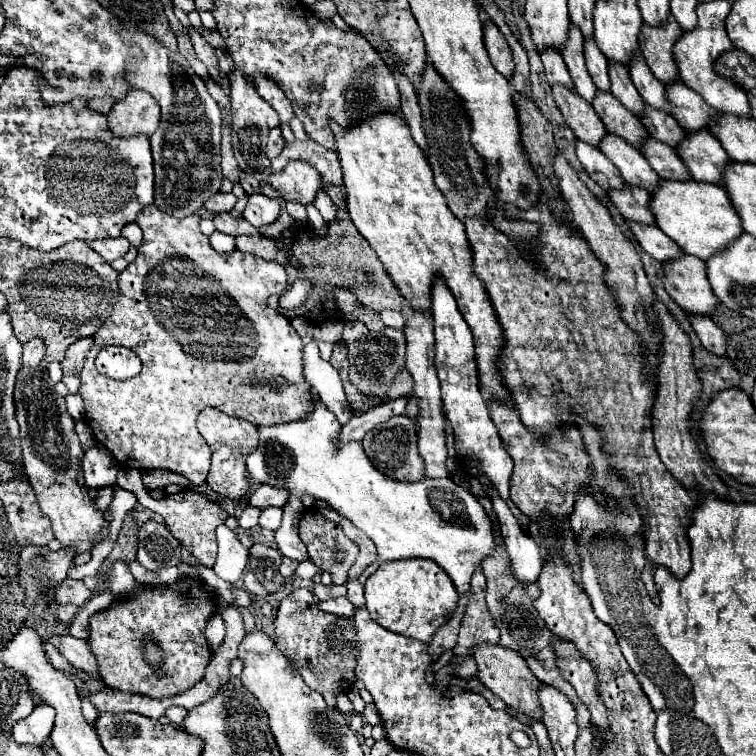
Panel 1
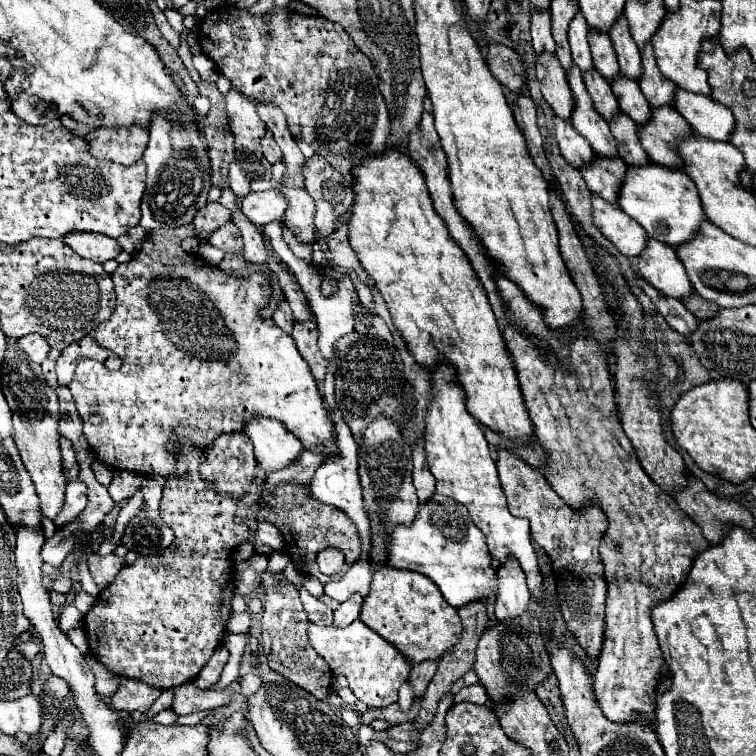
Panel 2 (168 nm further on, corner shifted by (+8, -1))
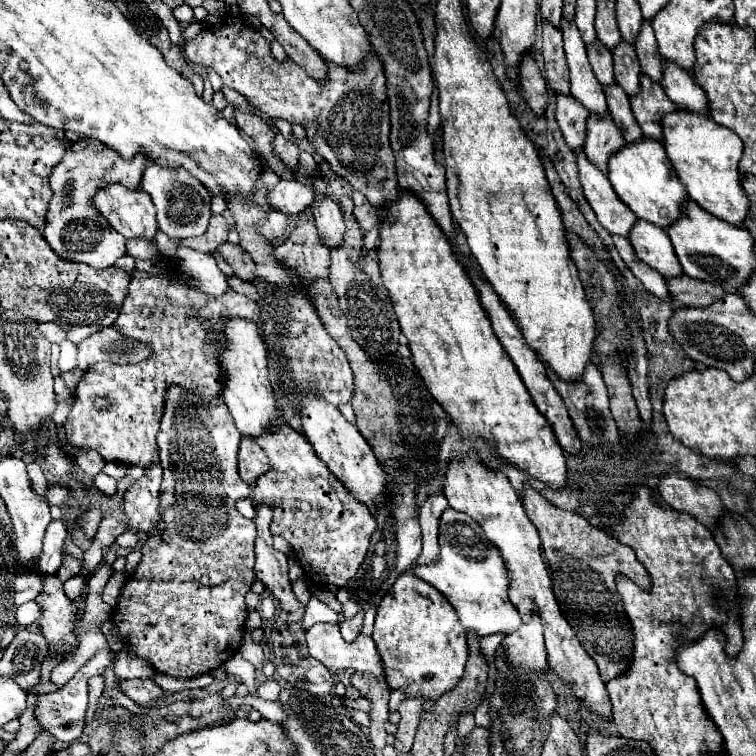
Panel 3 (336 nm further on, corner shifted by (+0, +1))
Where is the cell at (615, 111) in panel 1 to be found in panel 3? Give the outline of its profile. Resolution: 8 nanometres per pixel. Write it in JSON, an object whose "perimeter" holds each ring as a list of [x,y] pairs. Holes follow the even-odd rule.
{"perimeter":[[[595,40],[587,48],[587,56],[589,56],[591,68],[593,68],[599,84],[603,84],[603,86],[615,84],[615,78],[613,78],[613,54],[607,52],[607,48],[599,40]]]}

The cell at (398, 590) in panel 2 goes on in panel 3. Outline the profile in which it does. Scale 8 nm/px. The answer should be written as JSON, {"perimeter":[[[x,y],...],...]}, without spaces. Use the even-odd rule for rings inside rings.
{"perimeter":[[[403,572],[377,606],[373,640],[385,664],[389,686],[409,696],[435,700],[449,688],[455,688],[463,676],[467,630],[459,624],[459,616],[455,616],[455,608],[447,604],[447,598],[411,572]]]}

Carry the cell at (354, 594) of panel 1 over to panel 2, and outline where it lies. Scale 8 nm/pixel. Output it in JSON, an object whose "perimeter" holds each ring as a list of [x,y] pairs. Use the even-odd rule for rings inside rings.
{"perimeter":[[[353,594],[347,602],[343,602],[335,610],[333,626],[349,626],[353,620],[357,620],[359,618],[359,612],[361,612],[361,602],[363,602],[363,598],[359,594]]]}

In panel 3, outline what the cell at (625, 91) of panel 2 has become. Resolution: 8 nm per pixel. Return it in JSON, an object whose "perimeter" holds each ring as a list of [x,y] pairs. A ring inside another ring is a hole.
{"perimeter":[[[621,42],[613,50],[613,60],[615,60],[615,80],[617,80],[617,84],[627,92],[627,96],[639,94],[641,68],[639,68],[635,48],[631,48],[631,44],[627,44],[627,42]]]}

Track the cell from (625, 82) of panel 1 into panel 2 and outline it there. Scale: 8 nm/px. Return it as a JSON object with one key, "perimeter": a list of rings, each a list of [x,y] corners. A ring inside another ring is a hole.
{"perimeter":[[[589,30],[589,46],[591,46],[591,54],[593,54],[595,68],[607,80],[613,80],[619,74],[619,64],[617,64],[615,50],[611,46],[609,34],[607,32],[601,32],[599,34],[599,30]]]}

